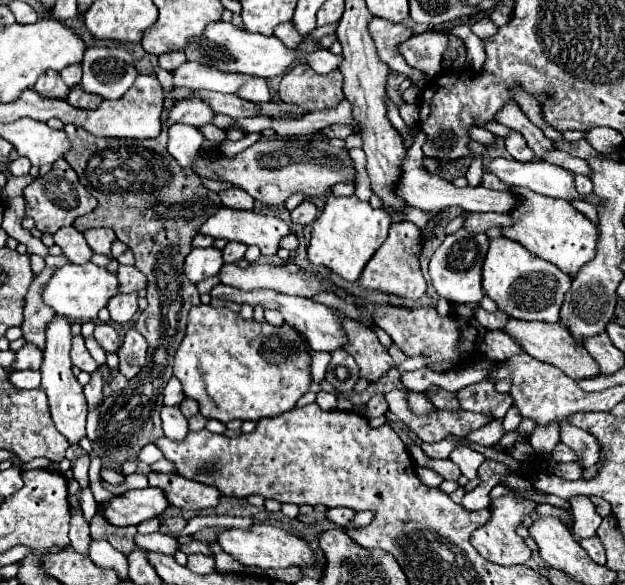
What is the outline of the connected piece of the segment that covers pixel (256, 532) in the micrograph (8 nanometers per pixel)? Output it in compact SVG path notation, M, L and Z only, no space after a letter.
M252 525L248 529L226 529L218 543L222 549L232 555L242 565L254 565L260 569L286 569L286 567L314 567L316 565L316 553L310 549L310 545L284 529L272 527L272 525Z

